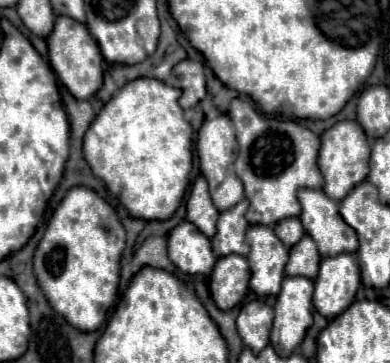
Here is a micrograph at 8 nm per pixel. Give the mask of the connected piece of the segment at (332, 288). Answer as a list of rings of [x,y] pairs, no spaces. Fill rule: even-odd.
[[[354,253],[324,257],[314,279],[314,307],[326,319],[334,319],[354,301],[358,285],[360,267]]]

